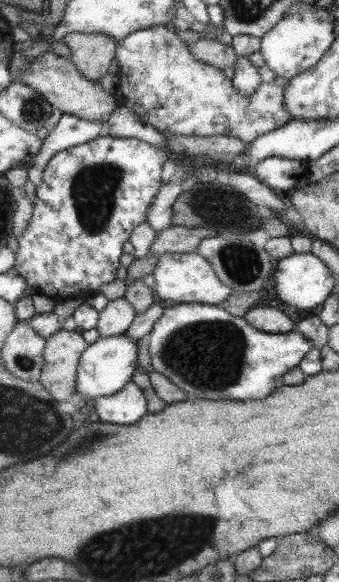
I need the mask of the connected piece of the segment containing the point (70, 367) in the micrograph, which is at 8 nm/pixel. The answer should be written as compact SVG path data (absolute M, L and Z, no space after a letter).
M60 329L45 338L39 383L56 402L68 402L78 410L85 401L76 393L77 365L87 348L79 331Z

